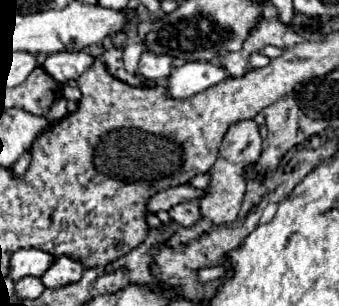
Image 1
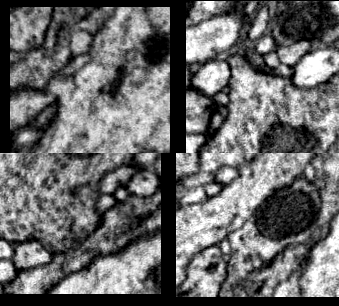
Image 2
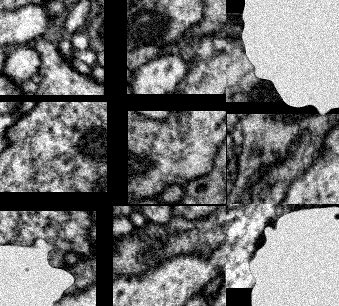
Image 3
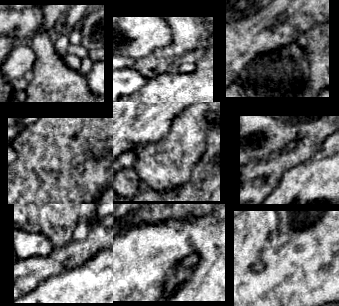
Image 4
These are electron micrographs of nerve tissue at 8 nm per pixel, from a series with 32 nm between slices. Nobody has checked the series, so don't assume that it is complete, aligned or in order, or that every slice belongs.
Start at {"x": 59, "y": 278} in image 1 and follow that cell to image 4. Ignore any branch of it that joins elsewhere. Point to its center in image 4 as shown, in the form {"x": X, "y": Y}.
{"x": 26, "y": 246}

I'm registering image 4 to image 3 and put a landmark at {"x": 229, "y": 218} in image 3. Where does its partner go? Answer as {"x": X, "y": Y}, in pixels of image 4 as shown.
{"x": 219, "y": 217}

